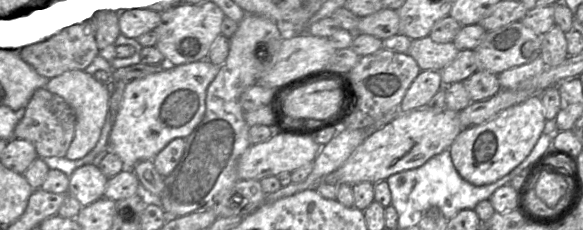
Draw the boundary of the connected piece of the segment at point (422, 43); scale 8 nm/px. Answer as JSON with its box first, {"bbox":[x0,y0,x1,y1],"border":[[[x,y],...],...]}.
{"bbox":[408,34,458,71],"border":[[[429,34],[412,36],[408,43],[408,53],[421,70],[440,71],[455,59],[458,51],[451,39],[437,39]]]}

